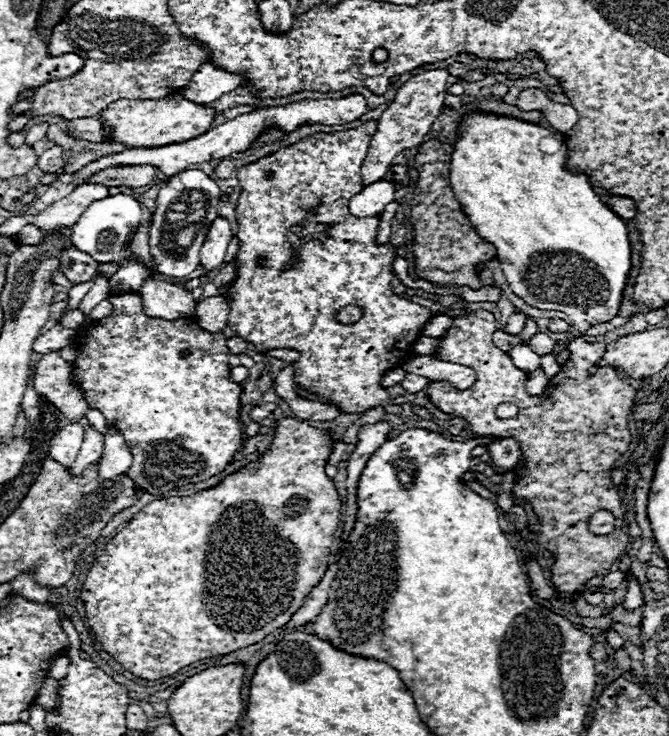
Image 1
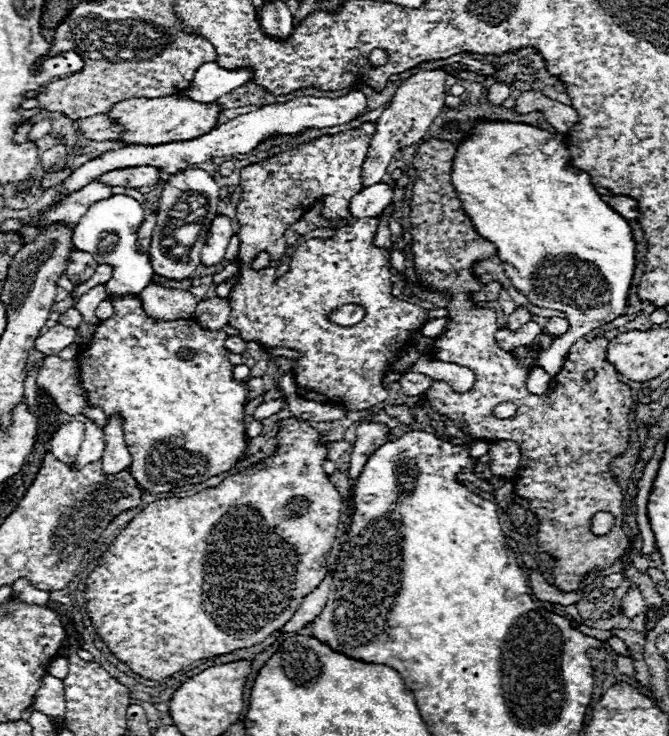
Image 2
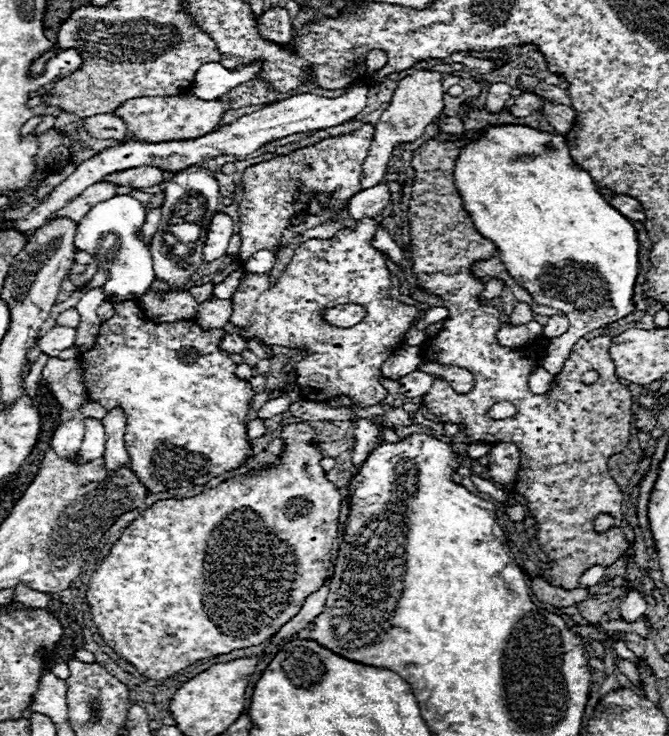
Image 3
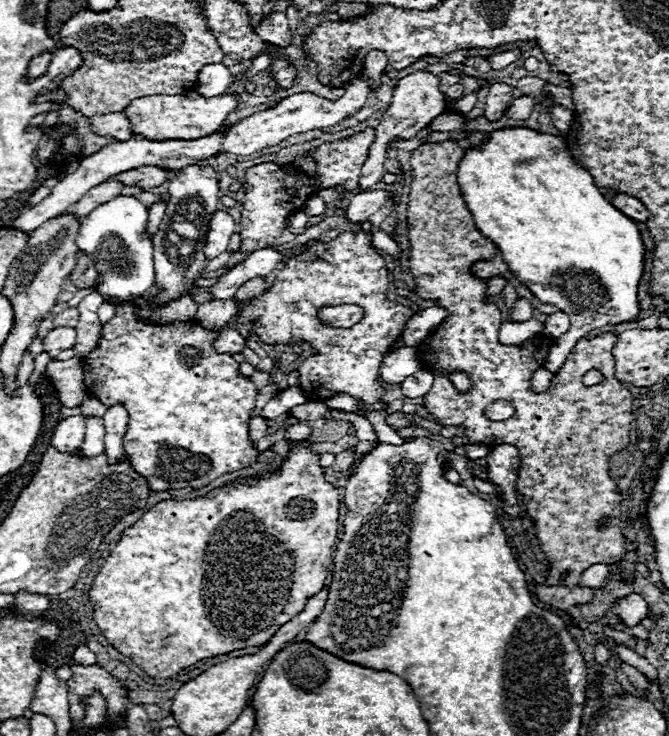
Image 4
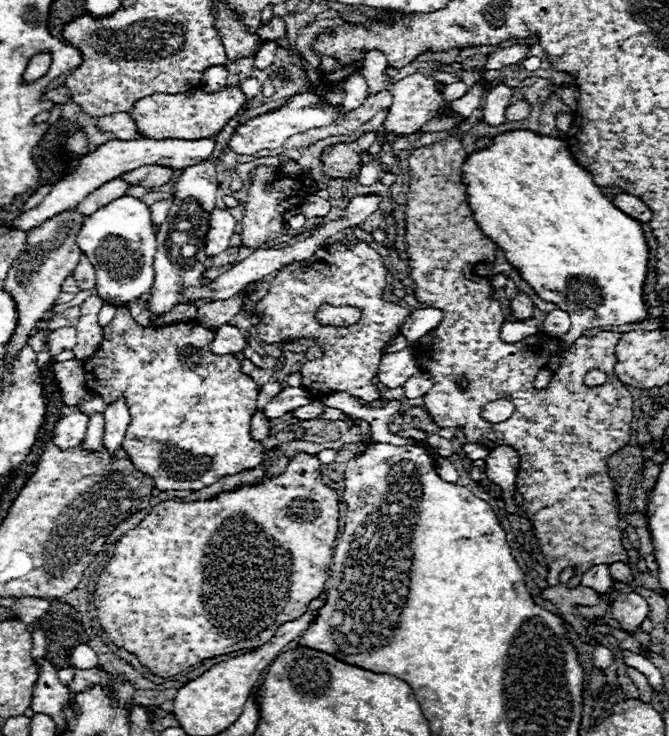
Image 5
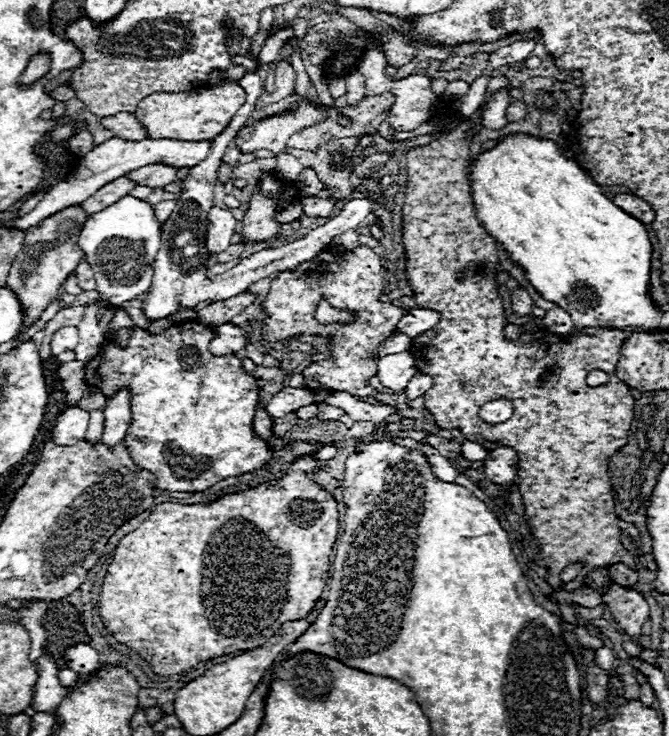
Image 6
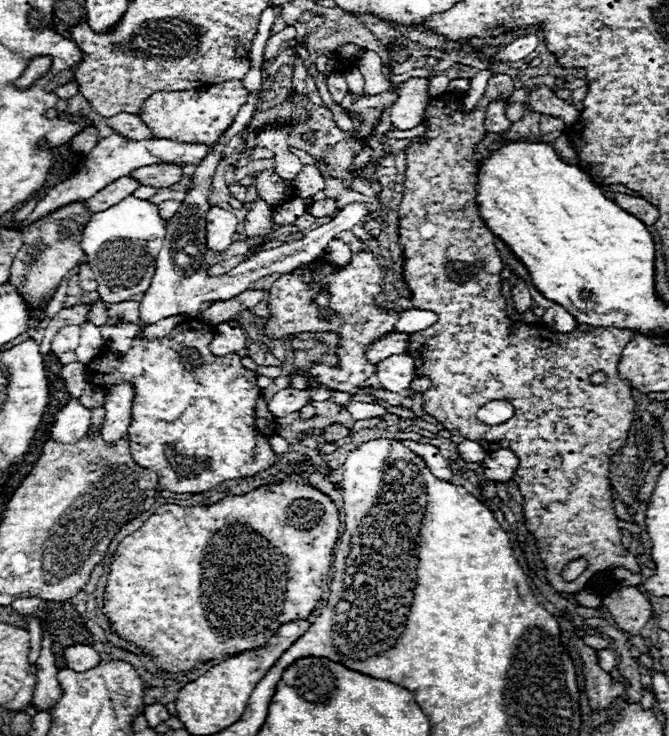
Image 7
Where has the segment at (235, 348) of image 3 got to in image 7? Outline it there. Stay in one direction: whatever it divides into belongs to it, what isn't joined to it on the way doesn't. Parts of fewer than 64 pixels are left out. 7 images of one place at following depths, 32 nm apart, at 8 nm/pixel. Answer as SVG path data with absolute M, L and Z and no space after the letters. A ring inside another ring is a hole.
M230 320L230 322L222 322L214 328L214 340L210 344L210 350L216 356L224 356L224 354L246 348L246 342L248 342L248 338L246 338L244 330L236 322Z

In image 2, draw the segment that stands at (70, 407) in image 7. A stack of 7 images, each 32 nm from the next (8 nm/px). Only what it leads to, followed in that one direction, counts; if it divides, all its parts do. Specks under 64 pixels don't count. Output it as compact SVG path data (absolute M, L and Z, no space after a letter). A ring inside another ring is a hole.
M68 422L56 430L50 440L50 452L66 464L74 464L80 444L84 440L84 424L82 422Z

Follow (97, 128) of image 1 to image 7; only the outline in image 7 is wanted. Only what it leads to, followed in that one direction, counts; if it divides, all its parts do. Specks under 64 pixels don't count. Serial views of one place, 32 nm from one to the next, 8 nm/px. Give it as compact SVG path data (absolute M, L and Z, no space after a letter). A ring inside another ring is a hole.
M126 112L106 118L106 124L110 128L114 128L116 134L120 134L128 140L150 140L152 138L150 128L138 116L132 116L132 114L126 114Z

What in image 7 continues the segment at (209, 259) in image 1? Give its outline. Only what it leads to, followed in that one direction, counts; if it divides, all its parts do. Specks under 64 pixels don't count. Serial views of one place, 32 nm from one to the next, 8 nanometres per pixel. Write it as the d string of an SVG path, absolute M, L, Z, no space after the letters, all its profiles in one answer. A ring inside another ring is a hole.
M210 208L206 216L206 246L214 252L224 252L232 244L236 232L236 216L224 208Z

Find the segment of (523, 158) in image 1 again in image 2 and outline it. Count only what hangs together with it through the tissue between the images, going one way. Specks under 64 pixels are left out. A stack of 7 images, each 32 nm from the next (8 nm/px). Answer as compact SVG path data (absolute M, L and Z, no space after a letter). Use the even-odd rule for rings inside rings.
M478 120L468 136L458 144L456 148L456 156L454 156L454 162L452 162L452 186L456 190L456 196L460 198L462 202L462 208L464 212L470 216L476 232L480 232L480 236L484 236L488 242L496 244L496 250L498 250L498 258L502 262L502 268L506 272L506 276L510 278L510 282L514 284L514 288L518 292L522 292L528 302L532 306L538 306L538 308L552 308L552 310L560 310L568 316L568 322L570 328L566 334L555 338L552 346L539 355L539 366L542 366L550 376L554 376L556 372L560 372L564 364L564 356L568 354L568 348L578 340L582 338L584 334L588 334L592 328L596 326L602 326L606 322L612 322L614 318L622 316L624 312L624 306L626 306L626 296L628 296L628 288L630 288L630 282L632 282L632 276L634 276L634 240L632 240L632 230L628 226L628 222L618 214L614 212L602 198L600 194L594 190L592 182L590 182L590 176L586 172L580 172L576 168L572 168L568 162L570 162L570 156L568 156L568 148L564 144L564 136L562 134L550 134L548 130L542 130L542 128L536 128L536 126L530 126L530 124L522 124L522 122L508 122L508 120ZM544 138L556 138L560 142L560 148L556 154L544 154L540 150L540 142Z

